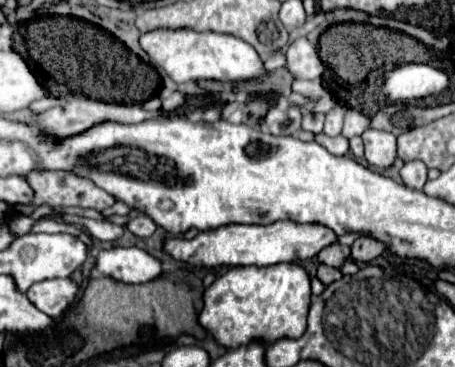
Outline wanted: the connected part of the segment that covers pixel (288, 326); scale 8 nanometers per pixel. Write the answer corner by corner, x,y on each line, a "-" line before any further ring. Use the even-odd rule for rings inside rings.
296,263
232,267
204,291
204,309
198,321
214,335
216,343
226,349
236,349
254,341
272,345
284,337
298,339
306,331
310,297
308,273

